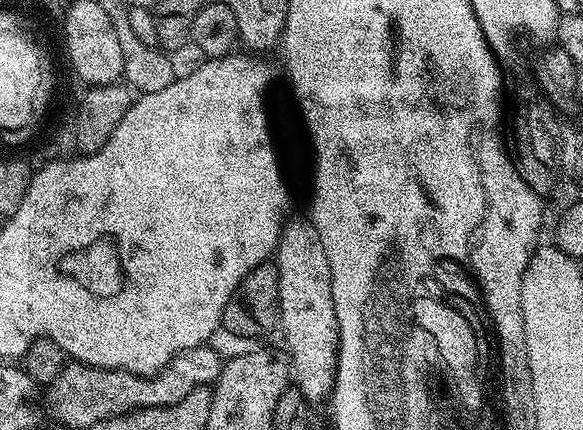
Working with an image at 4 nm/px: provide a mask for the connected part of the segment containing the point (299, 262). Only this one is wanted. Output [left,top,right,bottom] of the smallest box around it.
[273,220,339,403]

